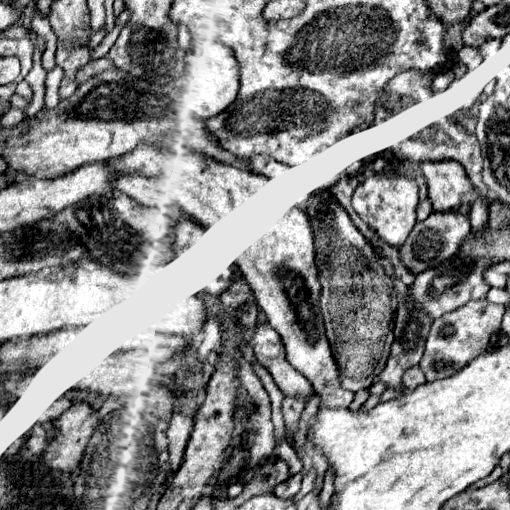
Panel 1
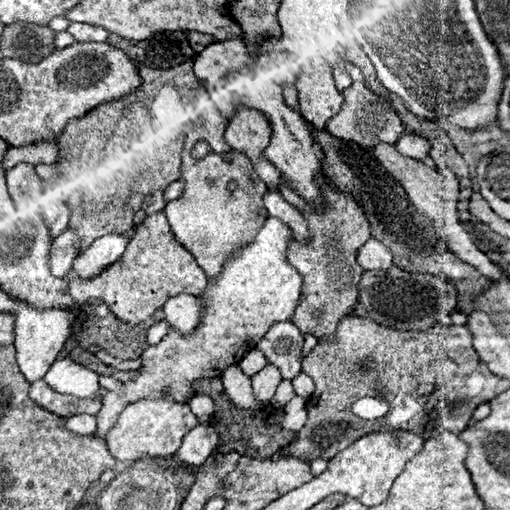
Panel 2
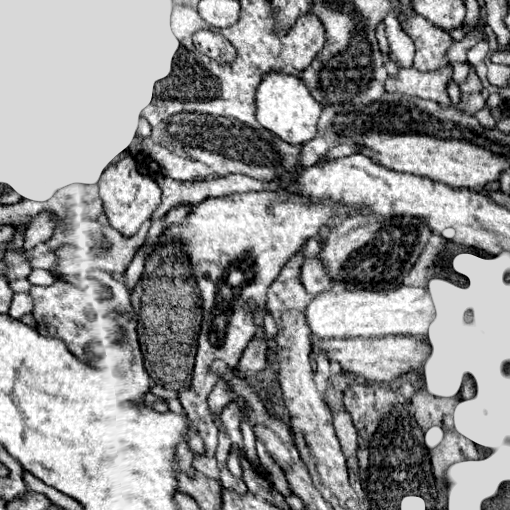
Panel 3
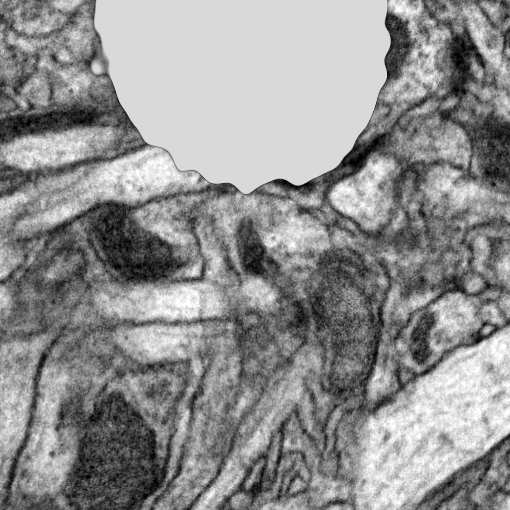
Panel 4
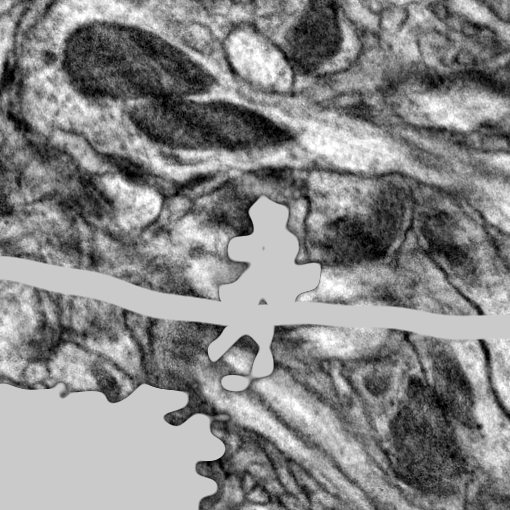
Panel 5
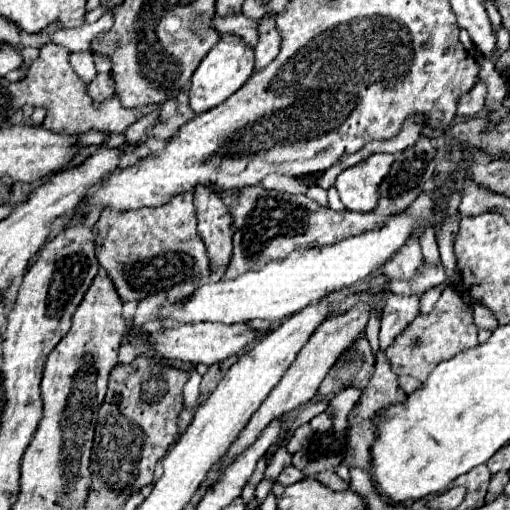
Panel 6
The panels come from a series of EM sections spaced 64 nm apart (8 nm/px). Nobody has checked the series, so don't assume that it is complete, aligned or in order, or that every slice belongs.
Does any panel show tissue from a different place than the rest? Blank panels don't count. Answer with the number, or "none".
2

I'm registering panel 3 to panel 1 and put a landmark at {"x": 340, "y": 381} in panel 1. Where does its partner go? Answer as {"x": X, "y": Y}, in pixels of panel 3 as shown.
{"x": 188, "y": 380}

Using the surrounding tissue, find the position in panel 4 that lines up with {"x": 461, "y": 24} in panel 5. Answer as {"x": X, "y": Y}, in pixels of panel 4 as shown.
{"x": 2, "y": 74}

